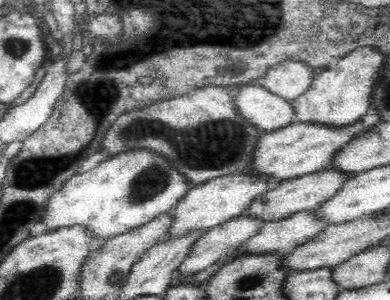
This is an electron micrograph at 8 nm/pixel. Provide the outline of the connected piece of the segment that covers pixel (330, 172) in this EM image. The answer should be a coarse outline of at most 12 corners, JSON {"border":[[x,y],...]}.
{"border":[[328,168],[288,181],[240,214],[267,223],[315,209],[354,175]]}

